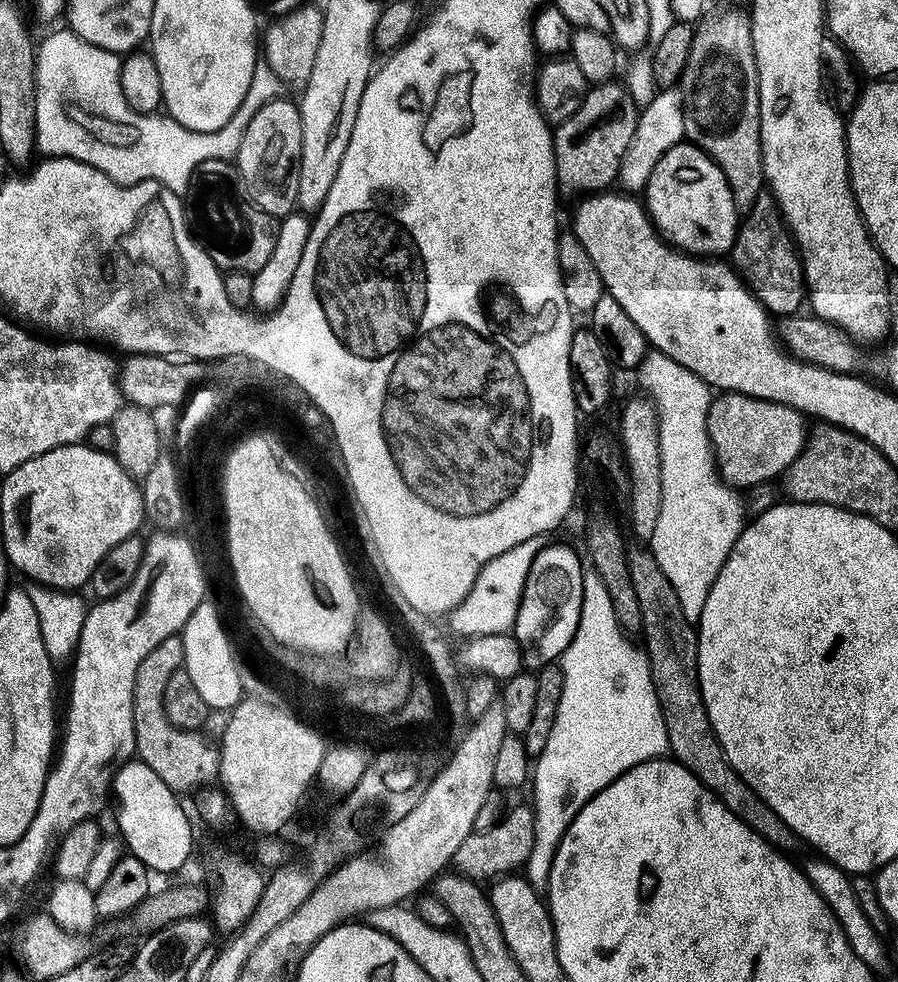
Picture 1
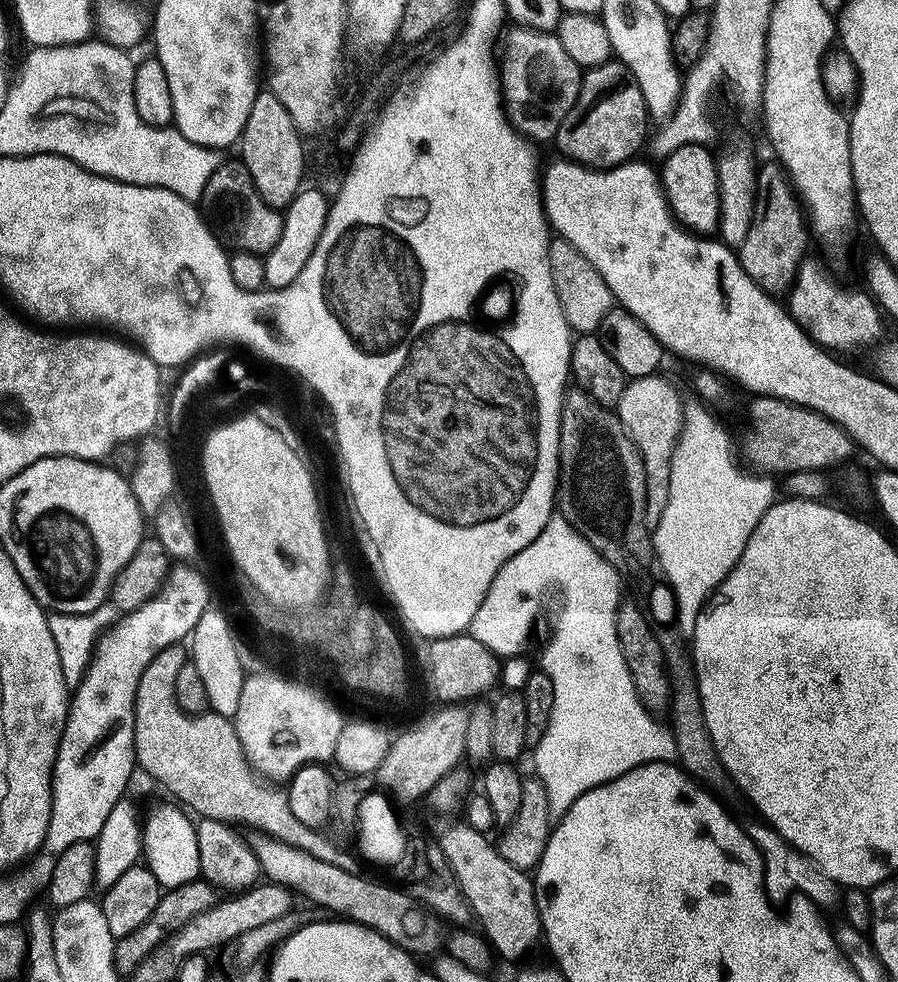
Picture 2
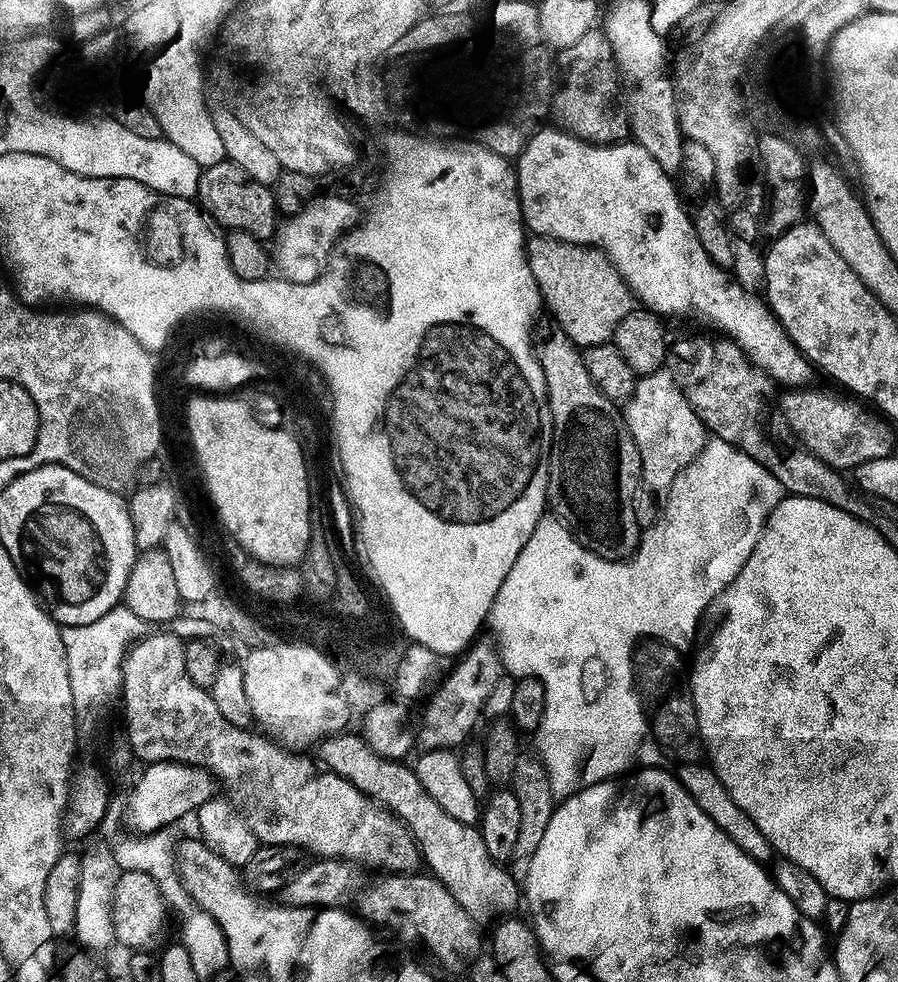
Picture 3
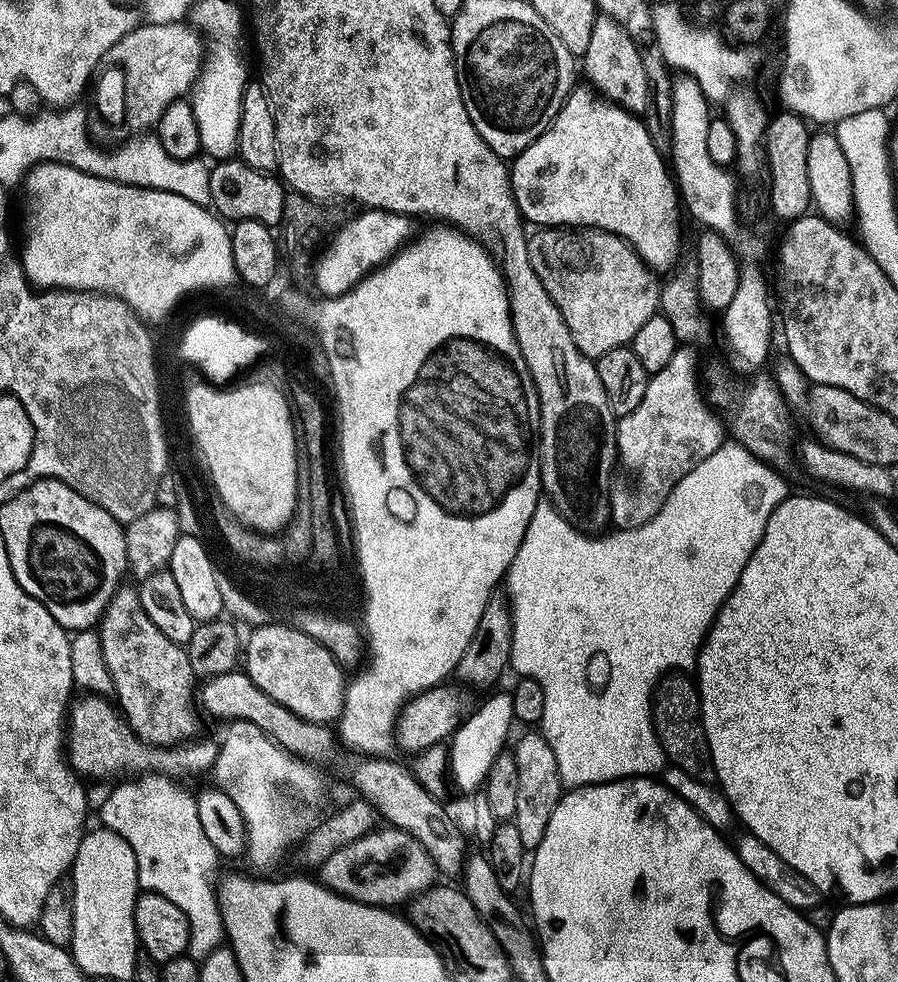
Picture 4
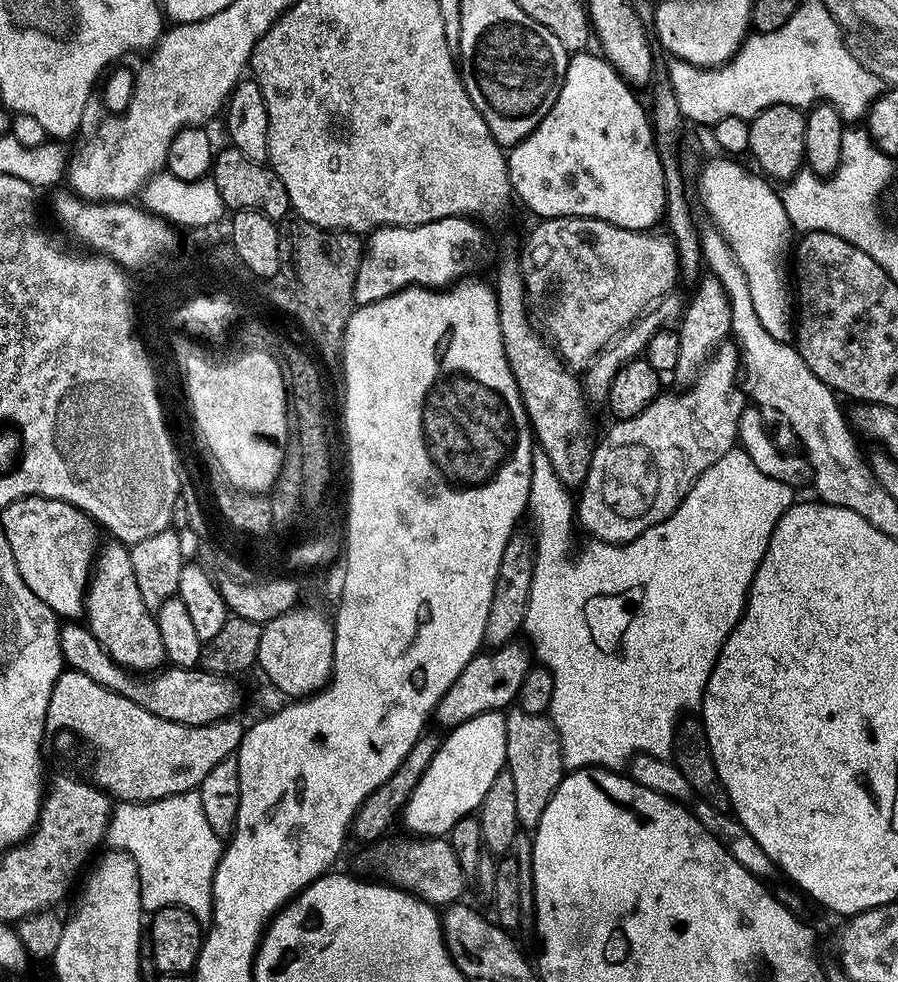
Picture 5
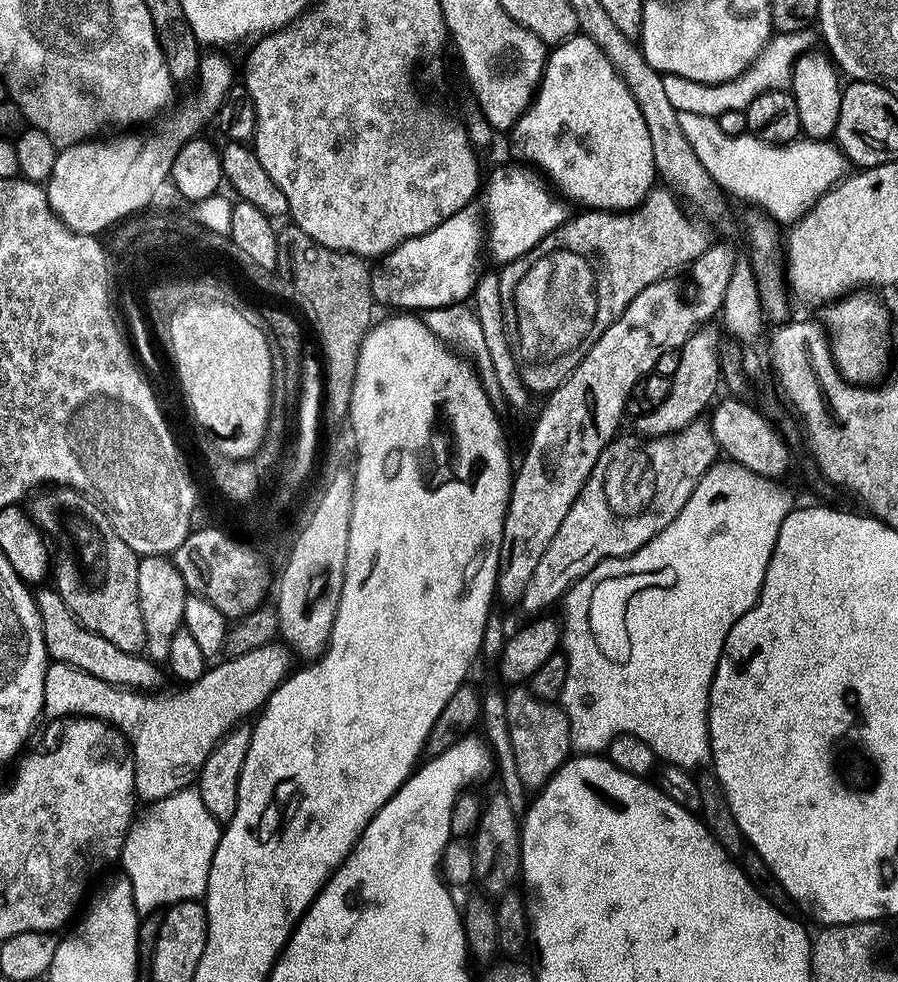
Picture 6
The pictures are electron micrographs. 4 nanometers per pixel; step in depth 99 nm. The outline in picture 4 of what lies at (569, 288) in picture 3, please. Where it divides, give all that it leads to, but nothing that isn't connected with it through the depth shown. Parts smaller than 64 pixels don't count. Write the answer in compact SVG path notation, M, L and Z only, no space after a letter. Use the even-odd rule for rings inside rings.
M544 226L529 235L528 253L530 254L530 262L538 274L538 278L542 278L542 282L548 292L554 293L555 304L558 306L559 312L563 315L563 320L566 322L567 328L574 338L575 345L582 350L584 356L595 358L615 348L623 348L631 345L632 340L635 338L635 335L638 334L638 330L642 328L643 324L652 316L657 315L662 285L661 281L659 279L656 281L657 273L647 267L642 257L636 253L635 247L625 242L620 236L604 232L600 228L581 228L579 230L573 230L567 226Z

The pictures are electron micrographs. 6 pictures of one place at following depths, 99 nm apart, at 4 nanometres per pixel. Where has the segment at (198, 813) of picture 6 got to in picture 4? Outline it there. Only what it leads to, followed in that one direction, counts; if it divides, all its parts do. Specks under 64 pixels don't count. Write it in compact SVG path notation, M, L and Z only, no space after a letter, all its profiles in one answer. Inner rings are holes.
M148 772L140 777L137 777L134 783L126 782L124 784L118 785L102 802L100 806L100 820L99 823L109 830L112 830L118 835L122 836L128 841L133 852L135 852L135 858L137 858L137 868L138 868L138 885L143 891L152 891L158 894L162 894L164 898L168 898L174 906L178 906L184 914L186 914L187 925L190 926L190 942L188 943L187 955L192 957L193 960L197 962L203 962L206 957L209 956L216 948L221 947L224 940L223 935L223 925L220 922L220 907L217 906L217 898L215 891L215 879L212 873L215 872L218 863L220 863L220 857L217 851L214 850L214 846L210 843L210 838L206 837L203 833L202 822L199 821L198 808L195 795L190 791L189 793L181 790L181 788L176 785L176 783L170 776L165 773Z

